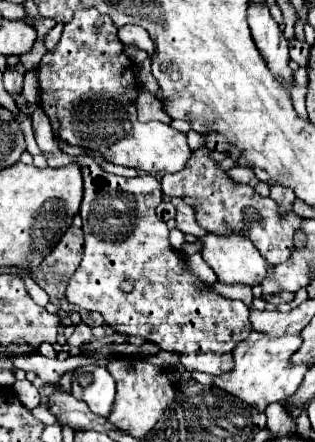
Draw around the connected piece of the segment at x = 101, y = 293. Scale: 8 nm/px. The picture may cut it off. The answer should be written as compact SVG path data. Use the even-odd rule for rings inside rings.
M36 109L32 115L32 125L36 143L46 157L46 163L50 167L60 167L68 163L78 163L82 167L84 175L84 199L80 207L82 217L82 231L84 231L84 257L72 279L68 281L66 299L72 305L78 305L88 311L102 313L104 321L114 327L118 333L124 335L140 335L150 343L158 343L164 351L176 351L184 357L184 367L194 373L210 373L210 375L222 375L232 371L234 359L232 349L238 341L246 339L246 335L252 331L250 319L248 319L248 307L240 300L231 300L214 291L210 291L188 267L184 255L176 251L168 241L168 227L162 219L156 217L156 207L162 201L162 187L160 181L152 175L140 175L140 177L118 177L108 171L104 171L90 155L68 155L58 146L58 141L46 113L42 109ZM100 195L110 195L110 205L92 205ZM130 281L132 291L122 291L122 283Z

